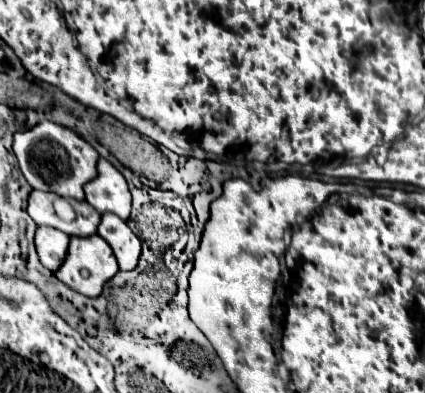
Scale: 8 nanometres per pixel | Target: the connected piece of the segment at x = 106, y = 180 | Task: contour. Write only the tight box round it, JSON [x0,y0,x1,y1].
[86,158,130,220]

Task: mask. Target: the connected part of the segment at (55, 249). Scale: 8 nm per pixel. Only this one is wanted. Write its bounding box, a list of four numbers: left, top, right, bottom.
[36,226,68,272]

